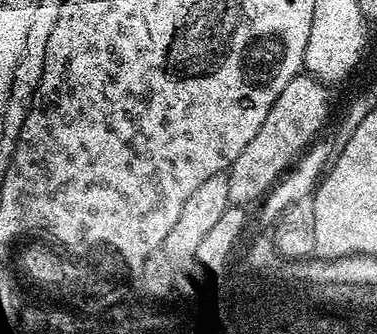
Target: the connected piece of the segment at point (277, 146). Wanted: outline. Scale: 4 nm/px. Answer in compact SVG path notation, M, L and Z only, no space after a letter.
M300 74L291 79L289 86L281 90L277 102L265 114L265 122L261 122L261 130L237 154L237 158L226 173L229 182L229 198L232 205L248 206L254 200L262 201L279 183L281 177L299 160L301 154L312 146L315 135L323 128L327 120L327 111L331 108L331 100L327 97L328 85L315 79L310 74Z

